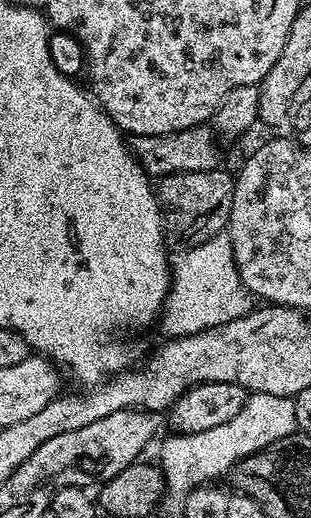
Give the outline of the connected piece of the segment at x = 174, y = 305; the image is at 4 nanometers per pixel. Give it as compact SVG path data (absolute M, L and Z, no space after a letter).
M226 231L201 242L201 246L176 251L169 263L171 290L163 304L161 320L164 330L171 332L167 334L172 337L192 336L252 312L253 300L239 277L233 258L233 242Z

